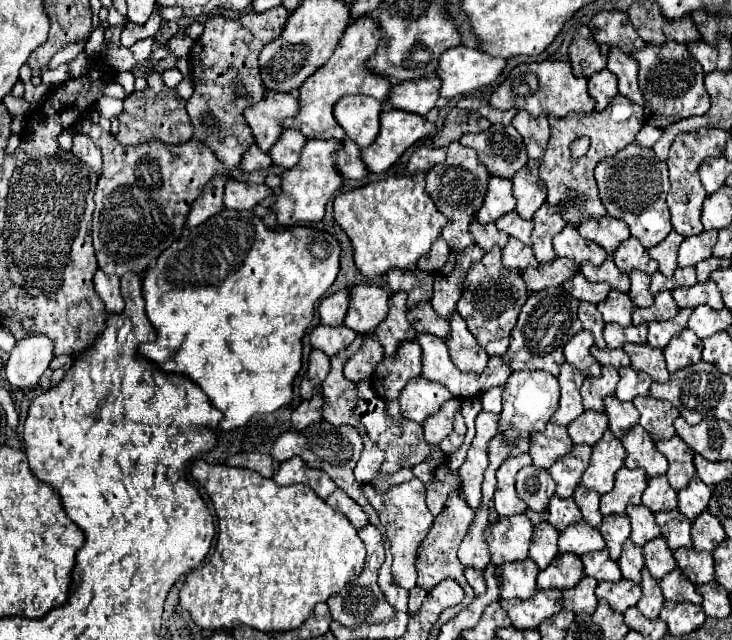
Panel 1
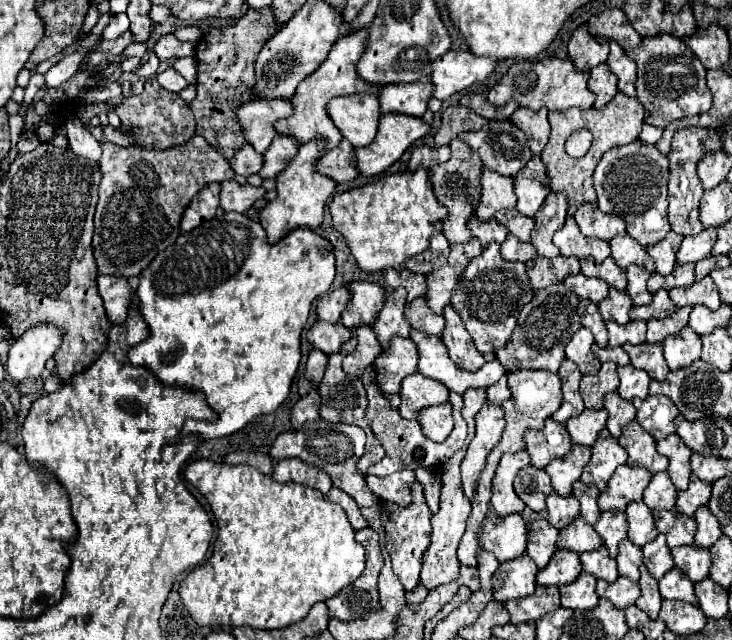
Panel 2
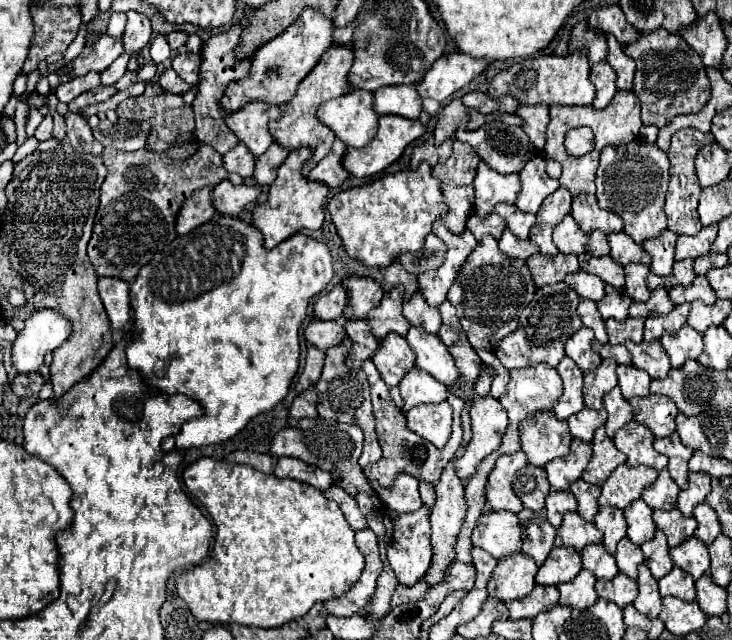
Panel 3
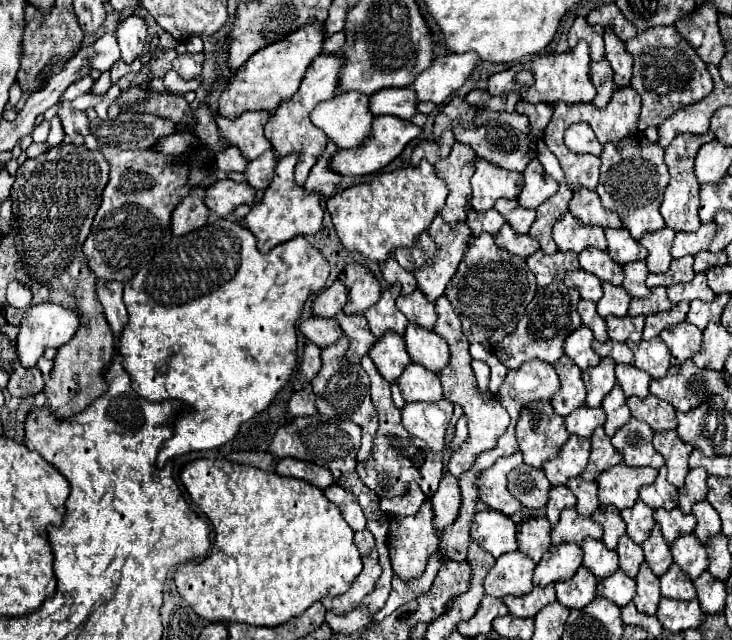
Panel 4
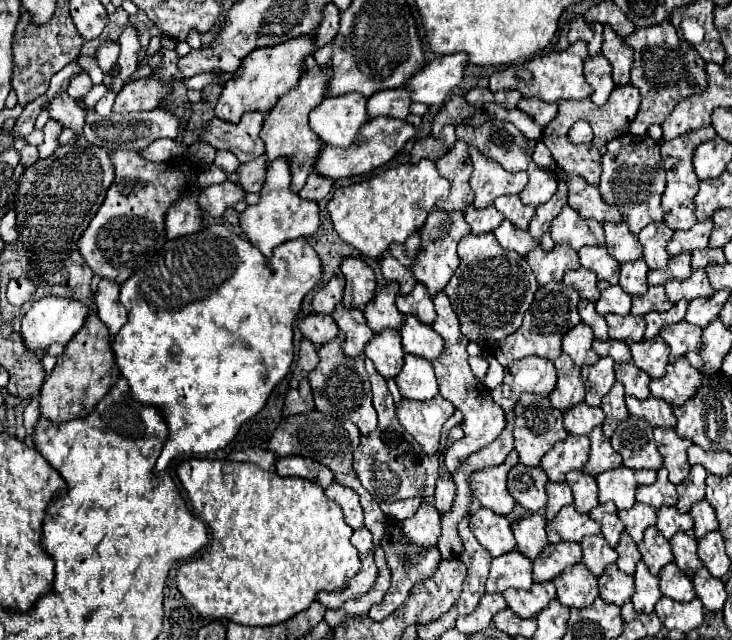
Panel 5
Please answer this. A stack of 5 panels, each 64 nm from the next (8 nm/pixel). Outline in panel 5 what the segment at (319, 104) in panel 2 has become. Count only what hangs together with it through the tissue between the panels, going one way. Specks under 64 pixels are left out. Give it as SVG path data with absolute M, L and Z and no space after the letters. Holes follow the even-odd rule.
M312 56L306 58L306 68L308 72L302 74L302 78L298 80L296 88L292 88L290 92L286 92L276 106L266 114L262 130L260 130L260 138L266 146L266 158L268 162L278 160L278 158L286 158L290 164L290 174L292 174L292 192L300 192L300 188L304 186L308 174L312 172L312 164L320 152L320 138L308 128L308 114L312 108L316 108L324 96L326 96L326 88L328 88L328 80L330 80L330 70L320 70L318 64L314 62Z

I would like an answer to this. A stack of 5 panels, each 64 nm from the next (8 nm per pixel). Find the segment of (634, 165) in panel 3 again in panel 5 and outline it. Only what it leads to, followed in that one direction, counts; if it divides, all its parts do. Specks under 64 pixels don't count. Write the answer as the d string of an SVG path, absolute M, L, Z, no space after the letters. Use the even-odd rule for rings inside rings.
M622 134L606 144L606 154L602 156L602 176L600 176L600 194L608 204L616 204L624 216L632 234L638 234L650 222L662 220L662 194L666 188L666 172L662 168L660 144L654 142L648 134L628 136Z

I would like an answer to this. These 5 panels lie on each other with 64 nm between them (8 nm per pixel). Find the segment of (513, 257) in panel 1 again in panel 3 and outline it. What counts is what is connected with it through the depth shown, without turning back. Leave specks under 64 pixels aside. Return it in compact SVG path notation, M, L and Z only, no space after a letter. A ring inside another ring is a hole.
M508 228L502 232L502 238L498 240L498 248L506 256L514 256L514 258L520 258L520 260L528 260L532 254L538 252L538 248L536 248L536 244L532 240L516 238Z

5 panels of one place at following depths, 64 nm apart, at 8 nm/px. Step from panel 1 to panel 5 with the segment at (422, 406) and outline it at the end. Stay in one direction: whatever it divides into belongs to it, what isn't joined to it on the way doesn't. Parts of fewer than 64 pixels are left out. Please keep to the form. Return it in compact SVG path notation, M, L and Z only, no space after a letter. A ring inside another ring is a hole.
M412 354L404 356L404 366L396 376L396 384L400 394L410 400L430 400L438 394L438 384L432 372L432 364Z

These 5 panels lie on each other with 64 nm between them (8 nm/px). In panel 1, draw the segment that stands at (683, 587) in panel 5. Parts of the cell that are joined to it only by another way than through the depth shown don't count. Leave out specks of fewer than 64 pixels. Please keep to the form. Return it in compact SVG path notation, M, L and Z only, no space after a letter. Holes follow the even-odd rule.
M678 568L660 580L660 588L666 600L674 600L674 602L686 600L692 604L700 604L700 594L696 592L696 586Z

